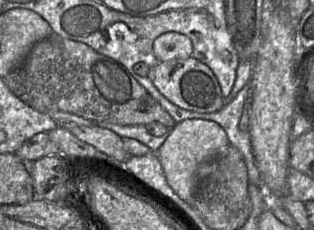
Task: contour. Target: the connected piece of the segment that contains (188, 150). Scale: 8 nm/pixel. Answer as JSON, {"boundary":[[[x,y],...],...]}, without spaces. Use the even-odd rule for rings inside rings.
{"boundary":[[[186,119],[168,130],[168,136],[156,152],[163,168],[168,185],[185,202],[193,206],[197,189],[197,168],[200,164],[212,161],[229,146],[229,140],[222,127],[214,121]]]}

